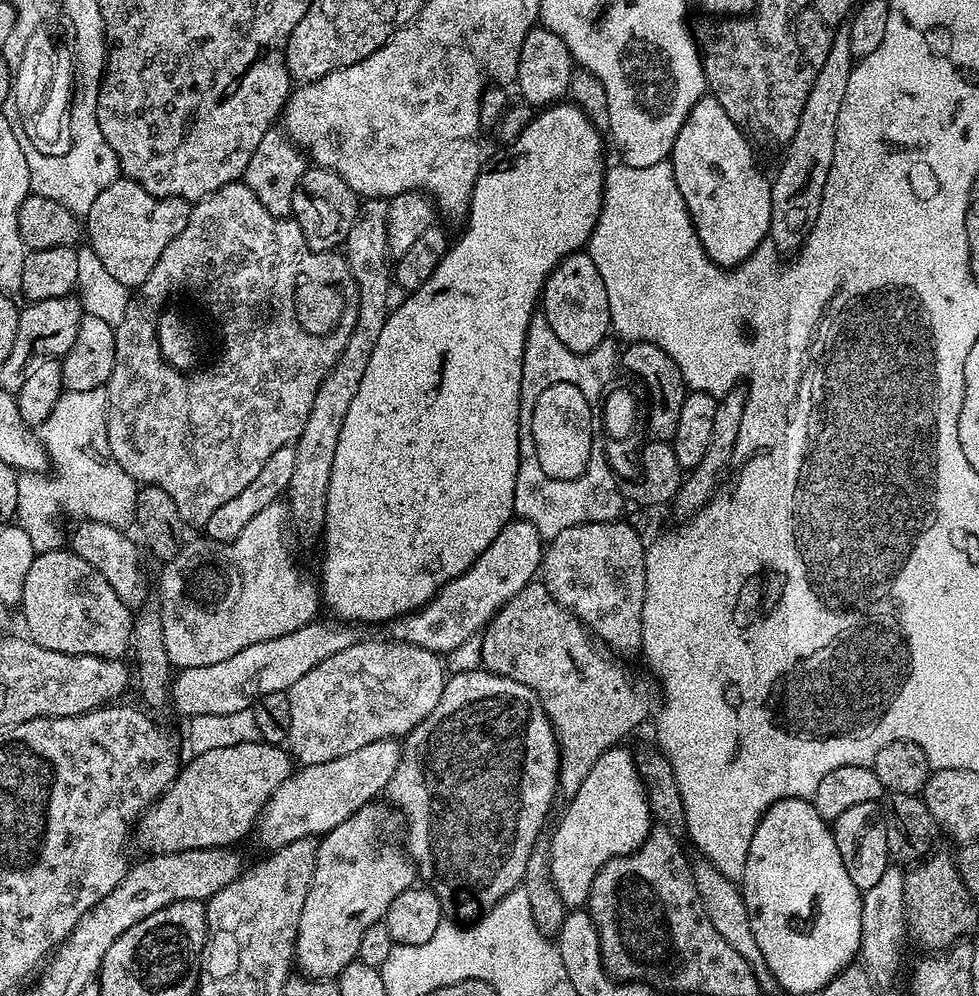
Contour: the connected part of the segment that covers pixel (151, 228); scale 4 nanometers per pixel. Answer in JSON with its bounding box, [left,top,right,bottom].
[86,178,178,286]

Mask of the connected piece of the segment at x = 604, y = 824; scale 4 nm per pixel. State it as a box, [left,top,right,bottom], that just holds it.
[550,747,650,906]

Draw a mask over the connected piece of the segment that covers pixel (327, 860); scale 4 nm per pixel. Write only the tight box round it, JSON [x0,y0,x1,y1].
[295,803,418,977]

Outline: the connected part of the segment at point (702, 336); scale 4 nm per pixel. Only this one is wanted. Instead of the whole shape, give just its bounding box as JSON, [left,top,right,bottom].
[586,160,745,392]

